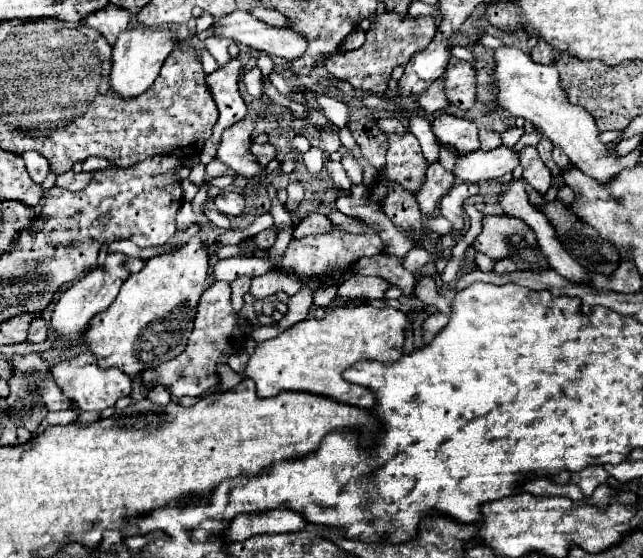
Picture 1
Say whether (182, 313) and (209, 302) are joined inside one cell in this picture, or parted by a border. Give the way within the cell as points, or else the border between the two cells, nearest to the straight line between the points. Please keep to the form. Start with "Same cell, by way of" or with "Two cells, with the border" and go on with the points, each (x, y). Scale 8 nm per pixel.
Two cells, with the border (141, 375), (142, 372), (157, 368), (160, 364), (179, 356), (185, 350), (193, 330), (195, 309), (198, 307), (200, 296), (207, 290), (209, 284)

